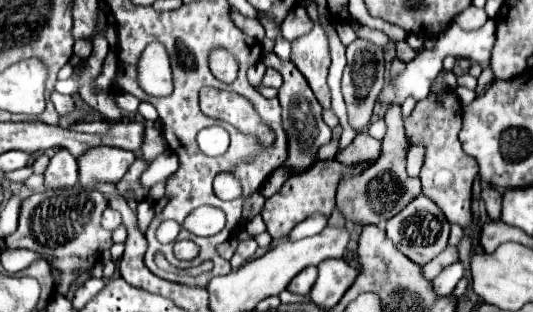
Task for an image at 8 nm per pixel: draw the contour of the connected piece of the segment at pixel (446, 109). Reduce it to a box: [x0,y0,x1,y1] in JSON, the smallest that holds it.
[404,90,478,228]

